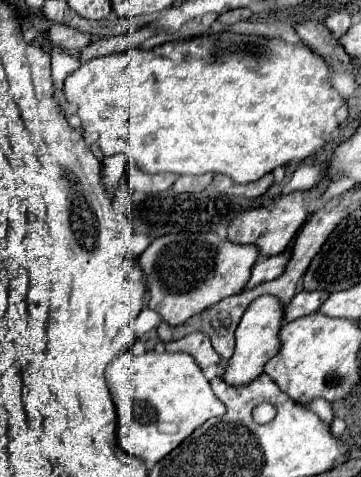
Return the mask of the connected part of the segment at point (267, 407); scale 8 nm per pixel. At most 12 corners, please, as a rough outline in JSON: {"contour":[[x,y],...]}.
{"contour":[[260,404],[254,410],[258,424],[270,422],[276,416],[272,404]]}

